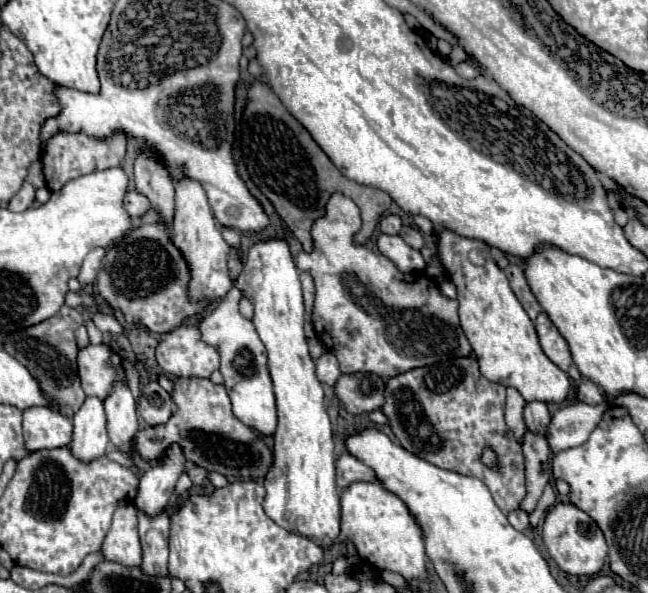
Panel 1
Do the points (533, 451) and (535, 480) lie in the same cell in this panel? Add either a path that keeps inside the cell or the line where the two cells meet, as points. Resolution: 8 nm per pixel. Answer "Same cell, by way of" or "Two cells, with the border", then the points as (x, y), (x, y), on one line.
Same cell, by way of (533, 466)

